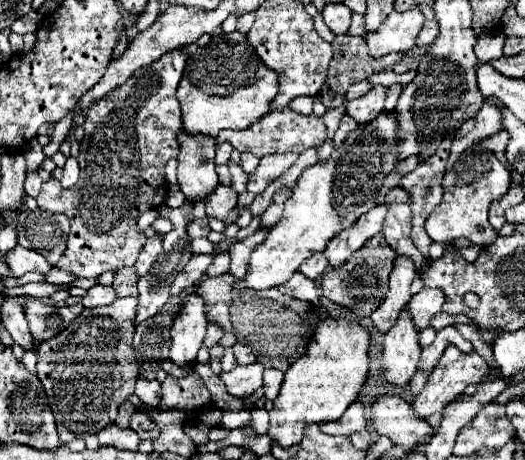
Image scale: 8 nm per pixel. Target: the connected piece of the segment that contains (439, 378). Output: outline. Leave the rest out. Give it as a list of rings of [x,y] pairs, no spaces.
[[[448,345],[442,359],[438,361],[438,365],[434,367],[434,371],[428,375],[428,381],[426,381],[426,387],[422,389],[420,395],[416,395],[414,399],[414,409],[416,409],[416,415],[418,417],[430,417],[432,413],[436,411],[442,411],[444,405],[452,399],[456,399],[460,393],[464,393],[464,389],[470,385],[470,383],[478,383],[482,381],[484,377],[488,375],[488,365],[484,361],[484,357],[480,357],[476,351],[470,351],[470,353],[462,353],[456,345]]]

